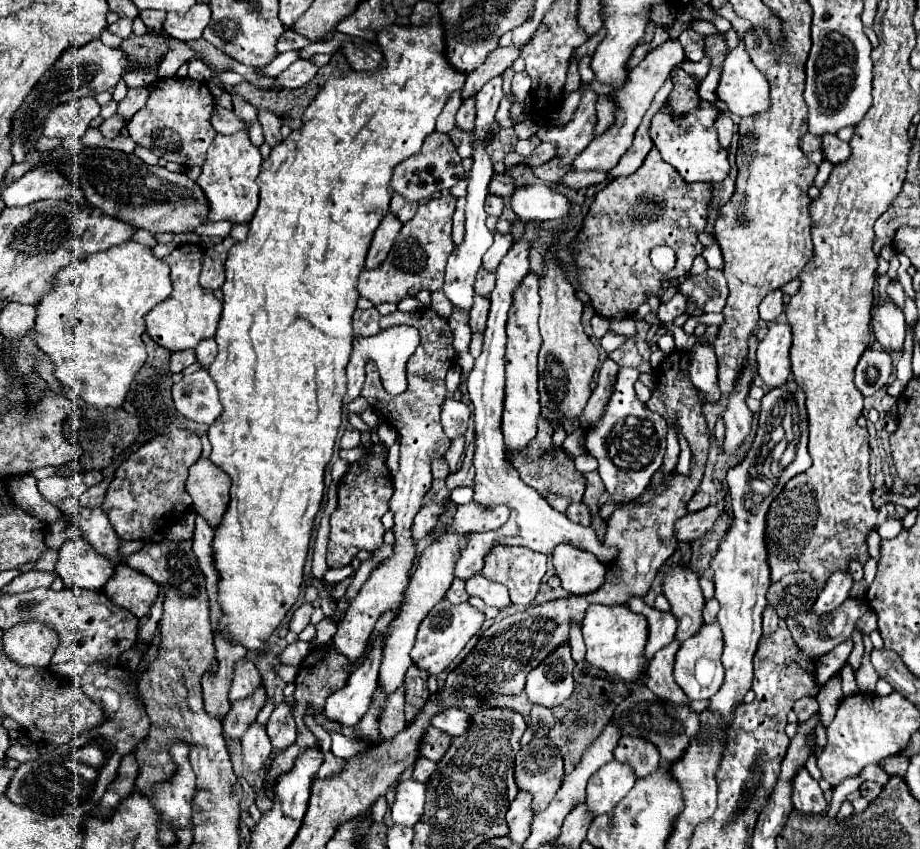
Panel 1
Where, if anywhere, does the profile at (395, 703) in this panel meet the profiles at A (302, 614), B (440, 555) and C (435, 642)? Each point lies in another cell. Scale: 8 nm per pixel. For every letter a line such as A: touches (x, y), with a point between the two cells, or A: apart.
A: apart
B: touches (385, 707)
C: apart

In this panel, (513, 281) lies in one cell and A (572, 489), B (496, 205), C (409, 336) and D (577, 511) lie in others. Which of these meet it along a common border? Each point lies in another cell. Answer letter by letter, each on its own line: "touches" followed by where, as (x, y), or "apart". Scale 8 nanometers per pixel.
A: touches (536, 490)
B: apart
C: apart
D: touches (575, 522)

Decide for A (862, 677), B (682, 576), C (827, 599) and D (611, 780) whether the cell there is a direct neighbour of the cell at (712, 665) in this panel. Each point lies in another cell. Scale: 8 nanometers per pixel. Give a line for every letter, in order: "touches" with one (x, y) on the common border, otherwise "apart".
A: apart
B: touches (693, 635)
C: apart
D: apart

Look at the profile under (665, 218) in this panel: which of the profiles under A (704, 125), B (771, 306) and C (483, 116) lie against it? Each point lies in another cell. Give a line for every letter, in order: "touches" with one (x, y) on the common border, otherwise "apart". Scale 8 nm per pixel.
A: touches (677, 170)
B: apart
C: apart

